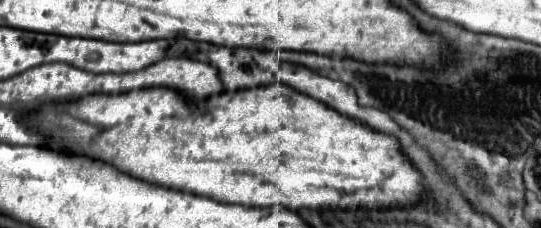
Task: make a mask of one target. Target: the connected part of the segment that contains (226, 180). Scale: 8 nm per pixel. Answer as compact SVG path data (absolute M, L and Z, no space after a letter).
M272 84L246 92L224 92L196 108L178 92L166 88L134 90L118 96L86 96L78 104L60 104L58 108L42 108L38 124L52 136L50 148L64 148L74 154L104 158L118 170L136 178L212 196L228 204L246 206L286 206L300 208L356 208L356 206L406 206L422 194L420 174L402 156L394 136L386 136L338 116L324 104L294 92L290 86Z

